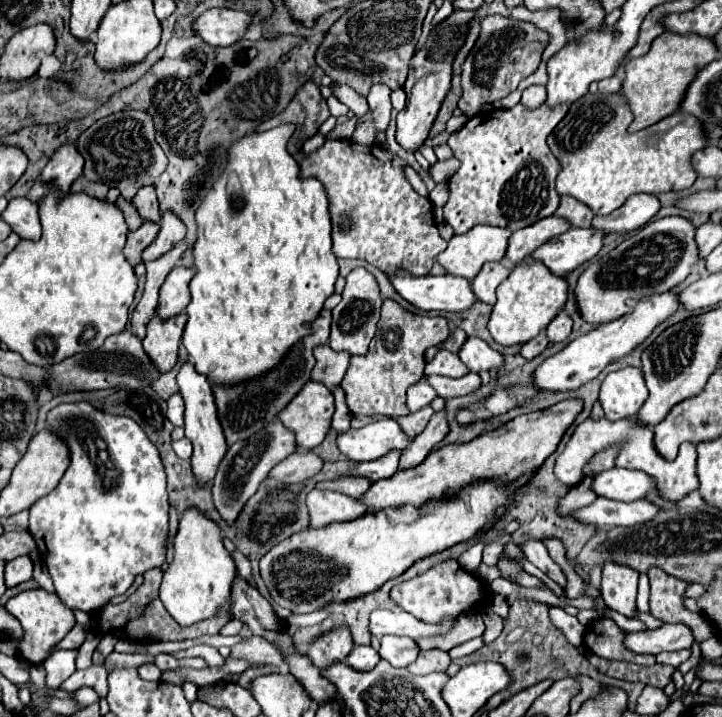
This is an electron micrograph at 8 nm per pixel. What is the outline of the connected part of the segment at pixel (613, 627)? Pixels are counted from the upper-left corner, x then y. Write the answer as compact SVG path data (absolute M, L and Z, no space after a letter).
M601 617L599 621L593 621L585 627L583 635L583 647L589 647L587 651L605 657L605 659L619 659L619 661L629 661L637 665L653 665L655 655L639 655L639 653L629 653L625 649L625 629L621 629L613 619Z

